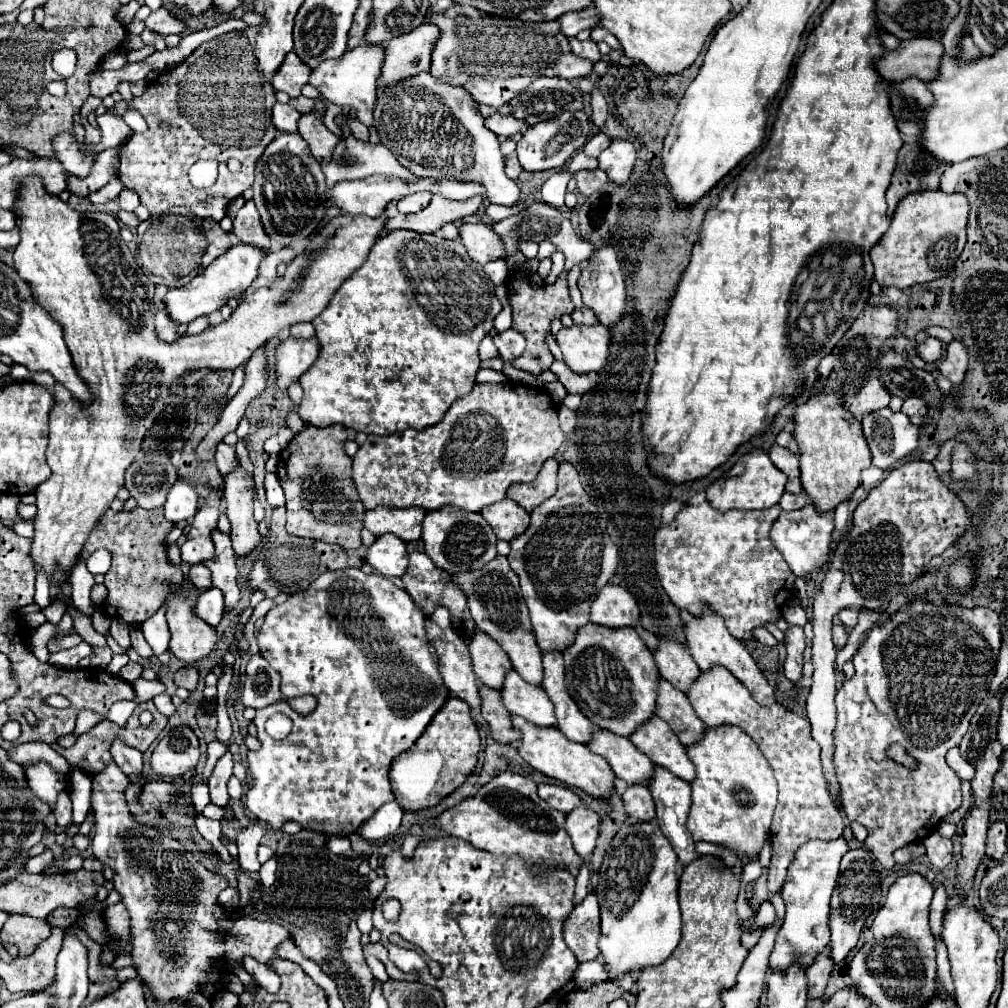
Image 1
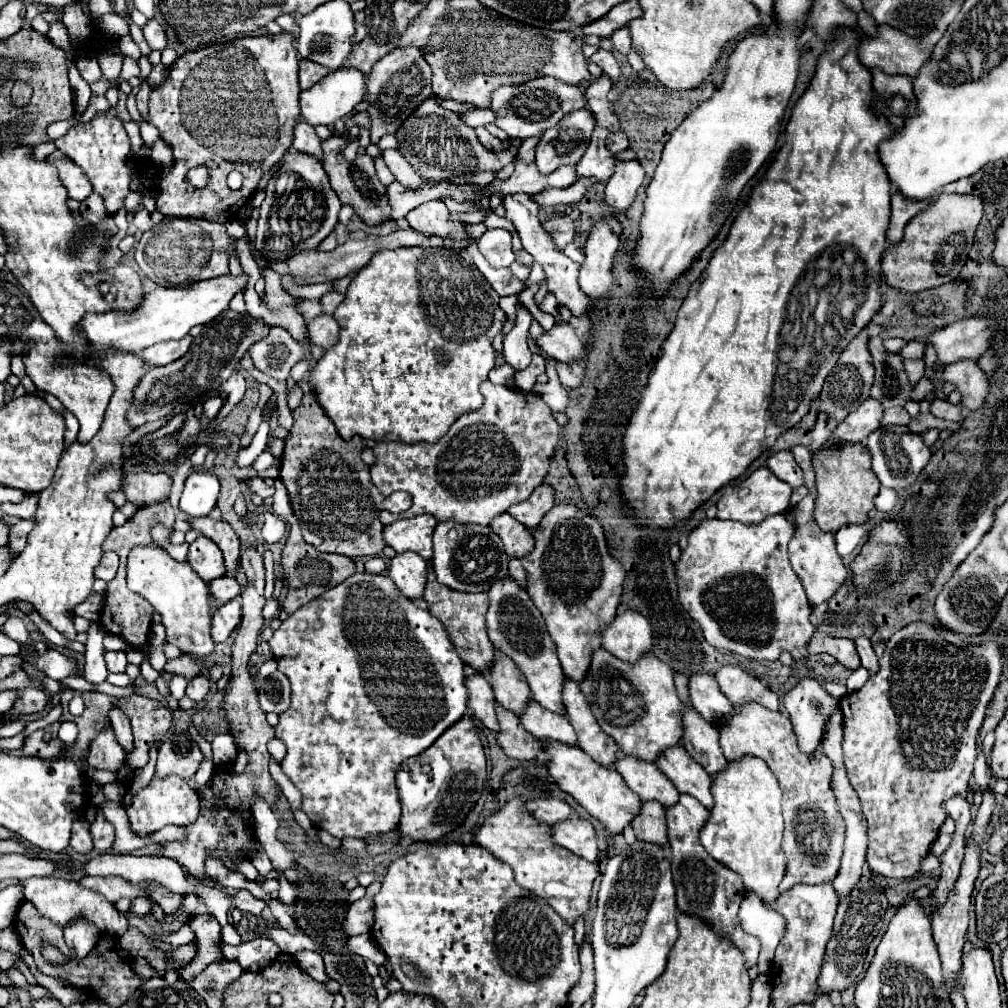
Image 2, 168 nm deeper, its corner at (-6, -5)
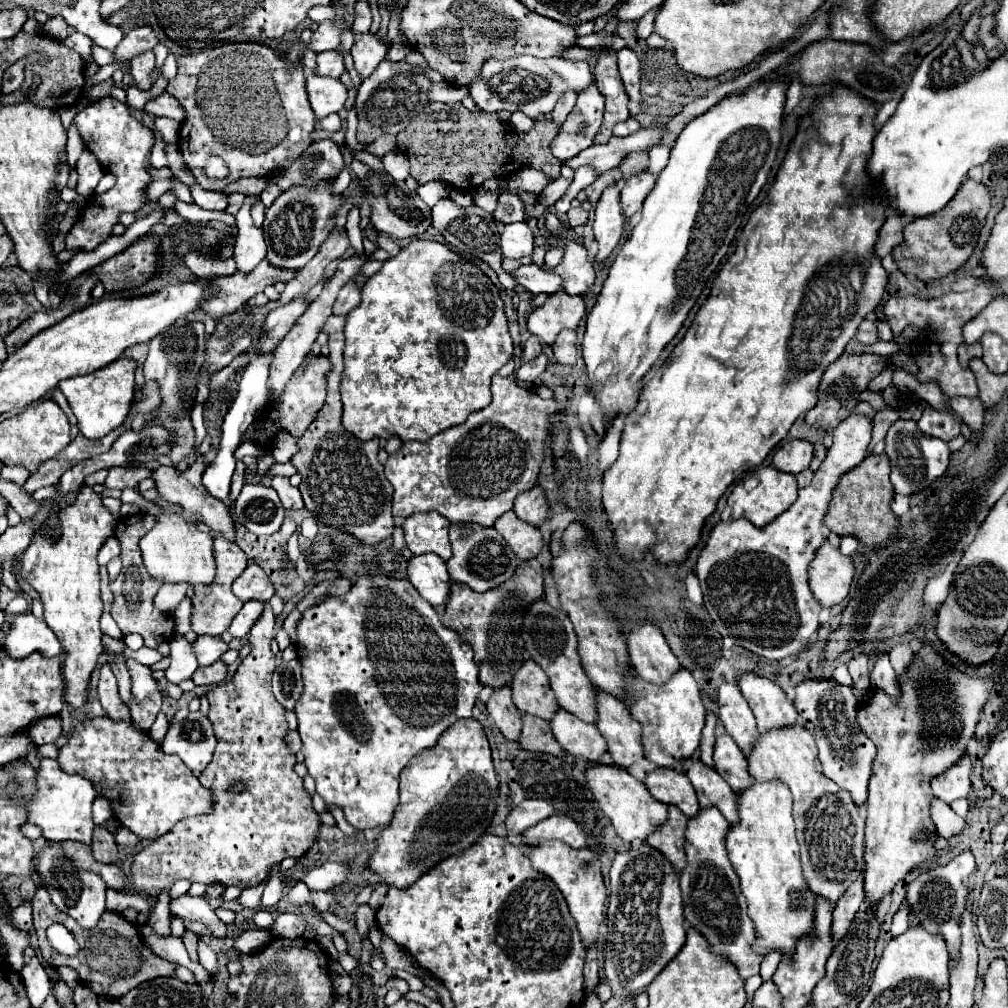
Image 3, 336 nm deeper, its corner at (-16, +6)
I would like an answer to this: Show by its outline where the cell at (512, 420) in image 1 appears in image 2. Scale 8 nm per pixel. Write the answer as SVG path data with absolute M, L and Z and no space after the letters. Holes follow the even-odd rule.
M490 380L480 384L480 392L484 396L482 408L474 412L462 414L448 430L444 438L434 444L418 442L418 444L402 444L402 442L378 442L374 446L376 462L370 466L372 484L384 494L390 496L396 490L404 490L412 496L412 508L402 514L390 514L386 510L380 512L382 524L396 522L400 518L414 518L418 514L432 514L438 522L456 520L456 522L472 522L472 524L490 524L492 518L506 512L512 504L526 500L534 488L538 488L550 466L550 458L562 436L562 426L554 420L554 412L544 404L544 400L534 392L524 392L520 388L496 386Z

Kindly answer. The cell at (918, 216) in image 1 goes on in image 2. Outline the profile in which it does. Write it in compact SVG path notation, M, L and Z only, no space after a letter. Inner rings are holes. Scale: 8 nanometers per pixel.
M942 194L904 228L904 240L890 244L882 254L882 274L888 286L904 292L922 292L952 282L968 260L974 232L982 218L982 200L970 194Z

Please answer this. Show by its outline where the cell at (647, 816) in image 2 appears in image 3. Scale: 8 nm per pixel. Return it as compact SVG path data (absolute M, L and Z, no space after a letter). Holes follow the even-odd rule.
M668 807L668 821L658 829L648 843L664 853L664 857L672 863L674 871L680 873L686 867L686 853L684 853L684 831L688 825L688 817L680 813L676 807Z

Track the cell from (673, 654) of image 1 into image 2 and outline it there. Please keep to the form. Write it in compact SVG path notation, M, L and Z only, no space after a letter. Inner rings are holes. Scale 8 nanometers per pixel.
M710 674L690 676L688 692L692 706L710 722L716 722L720 716L726 716L732 710L732 704L720 692L718 682Z

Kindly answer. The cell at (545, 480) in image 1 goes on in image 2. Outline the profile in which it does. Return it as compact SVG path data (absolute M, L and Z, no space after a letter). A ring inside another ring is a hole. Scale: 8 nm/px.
M542 484L538 486L532 496L524 502L518 502L514 506L508 508L508 512L518 520L522 522L524 526L528 528L536 528L542 520L542 516L554 506L554 488L550 484Z

